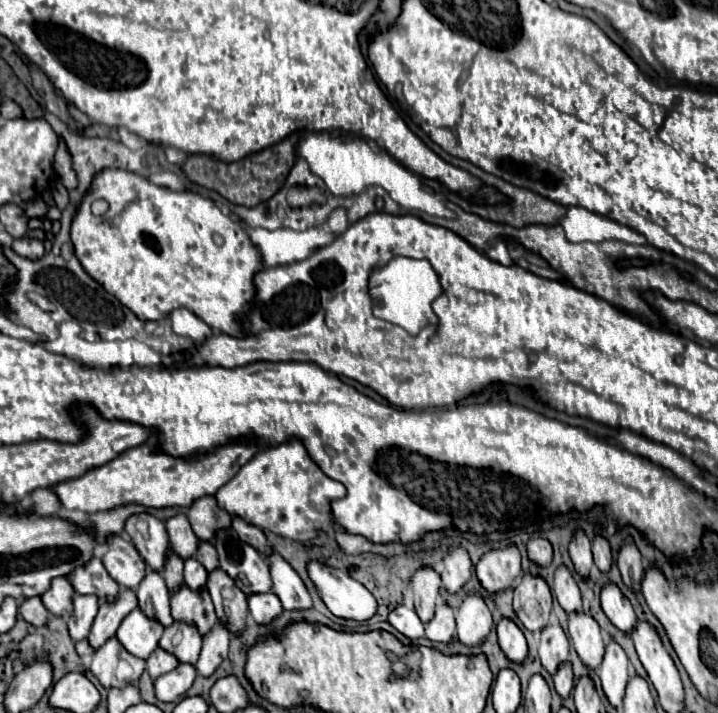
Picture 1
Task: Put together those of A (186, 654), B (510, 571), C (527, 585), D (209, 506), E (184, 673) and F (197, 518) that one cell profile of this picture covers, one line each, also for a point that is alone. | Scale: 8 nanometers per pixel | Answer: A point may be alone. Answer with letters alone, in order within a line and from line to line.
A
B
C
D F
E

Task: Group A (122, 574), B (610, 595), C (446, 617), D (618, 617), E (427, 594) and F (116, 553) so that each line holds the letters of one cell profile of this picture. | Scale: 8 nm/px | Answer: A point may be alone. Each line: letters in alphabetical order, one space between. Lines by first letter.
A F
B D
C
E

